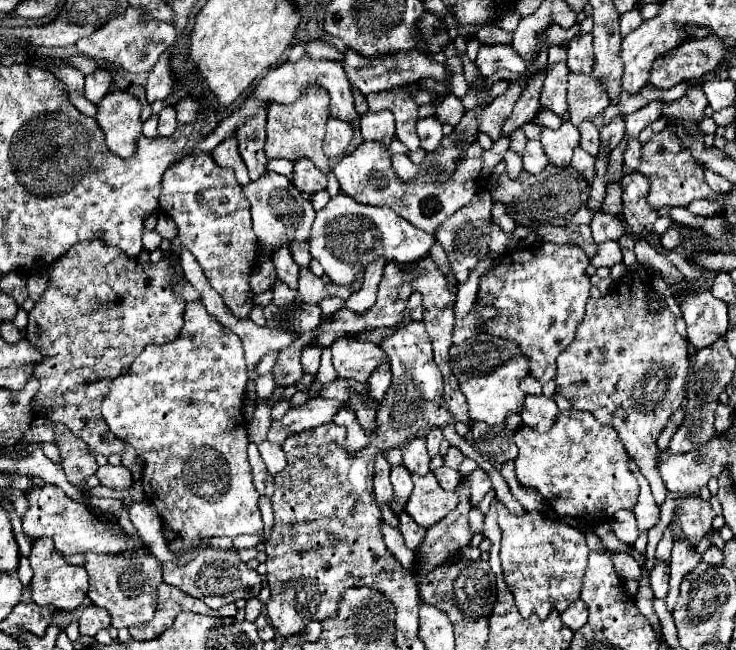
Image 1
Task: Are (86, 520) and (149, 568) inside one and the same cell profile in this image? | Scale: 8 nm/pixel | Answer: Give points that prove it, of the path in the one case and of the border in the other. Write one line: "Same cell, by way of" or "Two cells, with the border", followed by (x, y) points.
Two cells, with the border (84, 555), (84, 553), (87, 552), (110, 555), (121, 555), (122, 553), (126, 552), (135, 555), (136, 553), (140, 553), (142, 550)

